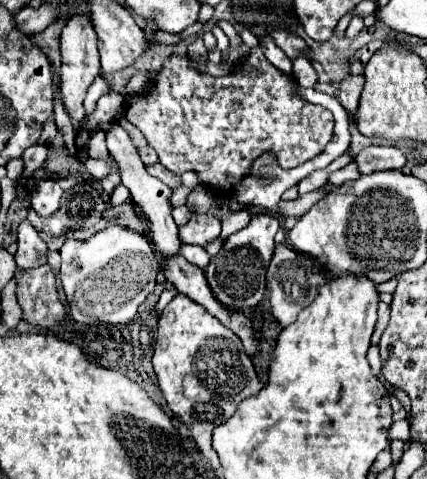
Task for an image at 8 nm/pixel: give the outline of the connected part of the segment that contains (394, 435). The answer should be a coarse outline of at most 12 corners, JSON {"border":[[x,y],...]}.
{"border":[[408,420],[394,422],[389,431],[390,443],[411,438]]}

